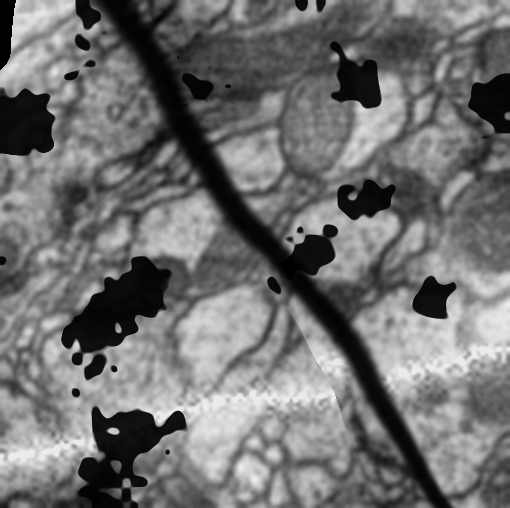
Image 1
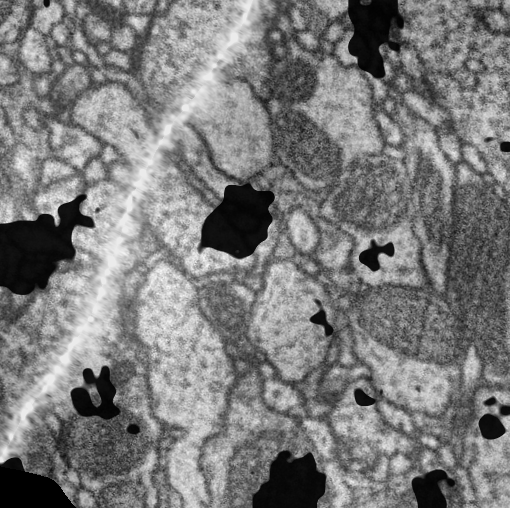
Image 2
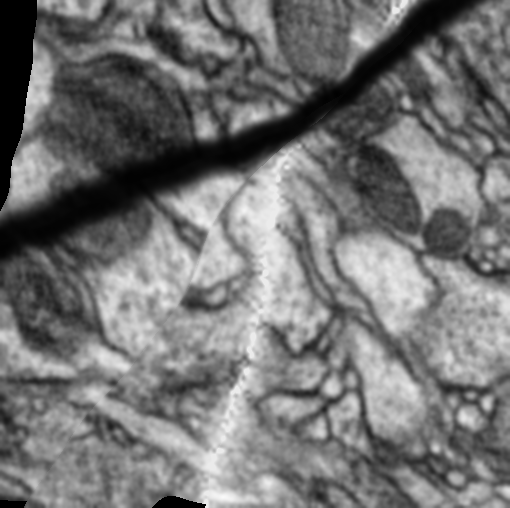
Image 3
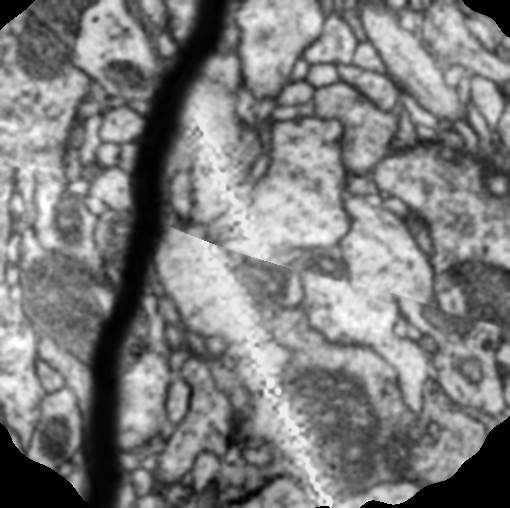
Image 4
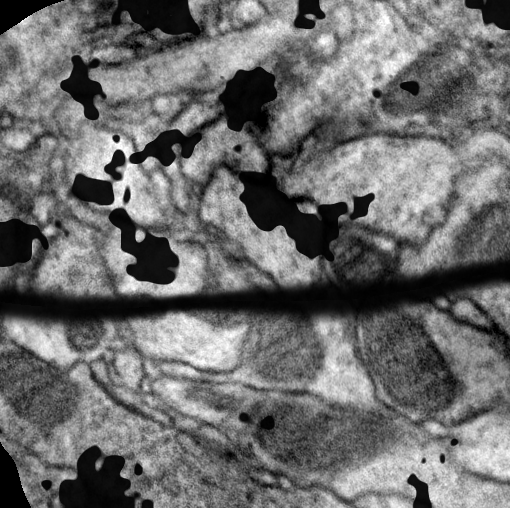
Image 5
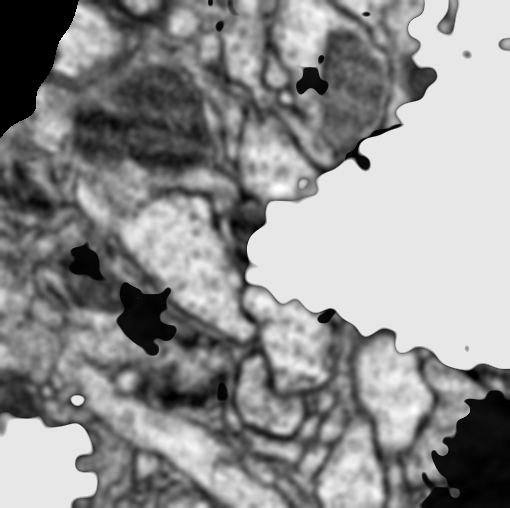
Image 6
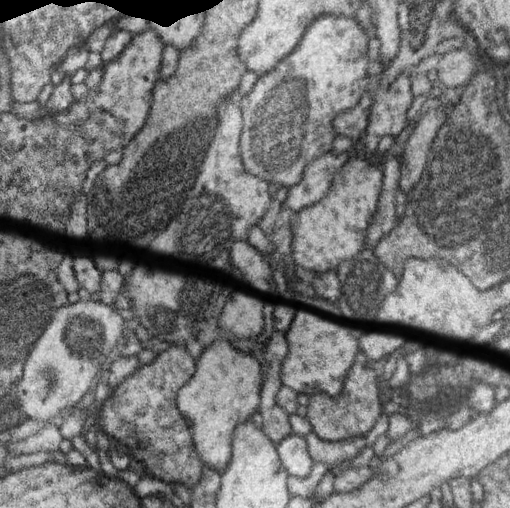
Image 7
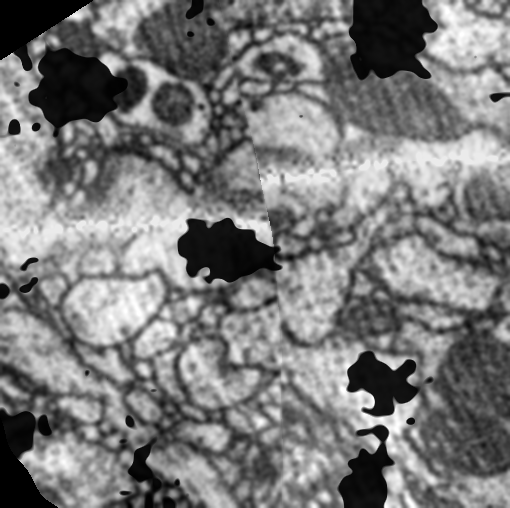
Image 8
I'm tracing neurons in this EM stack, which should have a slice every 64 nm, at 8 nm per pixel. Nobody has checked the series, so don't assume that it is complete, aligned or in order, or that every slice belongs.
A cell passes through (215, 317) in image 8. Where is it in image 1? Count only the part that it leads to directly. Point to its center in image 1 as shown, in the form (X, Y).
(273, 428)

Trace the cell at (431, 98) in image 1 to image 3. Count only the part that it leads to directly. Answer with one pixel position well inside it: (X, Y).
(217, 11)

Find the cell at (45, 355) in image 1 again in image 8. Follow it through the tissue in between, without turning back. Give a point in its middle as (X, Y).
(131, 187)

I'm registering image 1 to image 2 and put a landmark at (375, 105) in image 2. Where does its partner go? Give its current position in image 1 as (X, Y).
(175, 194)

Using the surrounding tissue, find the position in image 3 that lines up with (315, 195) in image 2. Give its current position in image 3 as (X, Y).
(339, 160)

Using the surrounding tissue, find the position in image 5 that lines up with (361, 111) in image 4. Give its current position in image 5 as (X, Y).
(214, 138)

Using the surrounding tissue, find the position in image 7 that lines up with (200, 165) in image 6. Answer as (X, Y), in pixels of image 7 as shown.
(419, 227)

